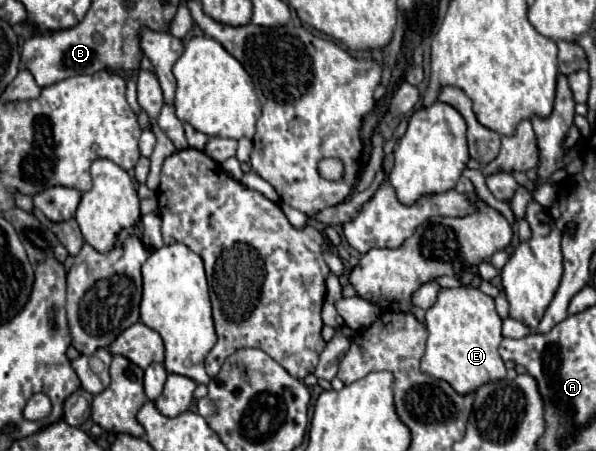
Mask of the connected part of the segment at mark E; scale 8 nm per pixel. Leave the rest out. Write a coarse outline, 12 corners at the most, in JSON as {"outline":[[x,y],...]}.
{"outline":[[472,286],[426,310],[420,370],[470,394],[506,376],[502,318]]}

